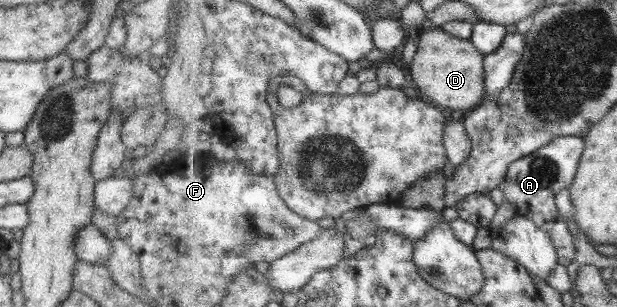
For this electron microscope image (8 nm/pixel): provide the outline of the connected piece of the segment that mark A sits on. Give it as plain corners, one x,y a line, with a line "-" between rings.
559,136
544,147
512,163
502,185
504,199
515,206
516,214
535,221
552,237
557,248
559,264
568,266
576,258
574,238
556,204
557,194
569,188
579,172
585,142
579,136

